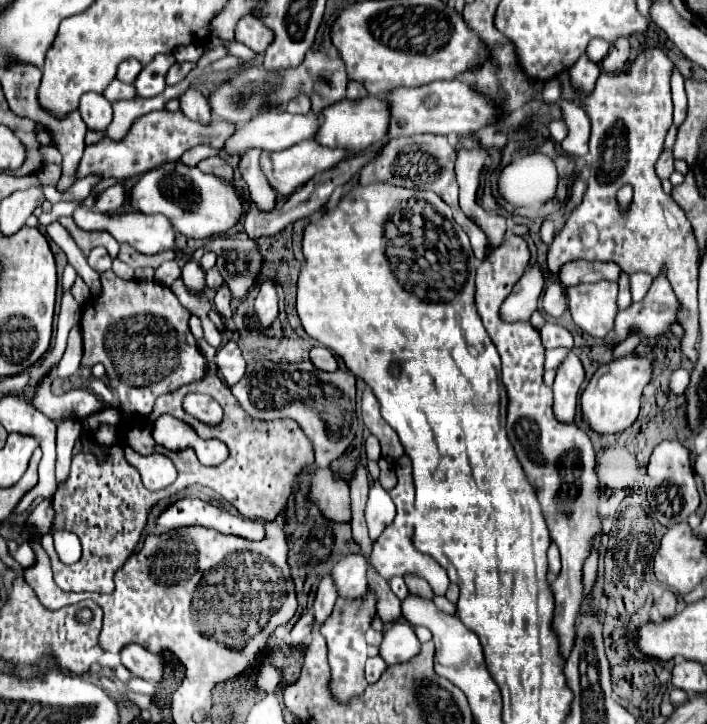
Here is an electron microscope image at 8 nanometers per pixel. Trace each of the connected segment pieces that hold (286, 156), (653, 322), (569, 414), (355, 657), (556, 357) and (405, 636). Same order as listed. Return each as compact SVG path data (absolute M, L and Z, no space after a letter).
M303 140L303 142L287 148L287 150L281 150L281 152L261 152L261 172L265 174L273 192L281 198L287 198L299 186L303 186L309 178L313 178L317 172L323 172L323 170L335 166L343 158L345 158L343 150L331 150L331 148L319 146L313 140Z
M663 268L653 280L647 296L631 304L631 308L621 310L615 318L615 342L625 340L629 328L637 328L643 338L655 338L669 330L677 312L677 298L667 282L667 270Z
M565 358L557 366L553 384L555 394L555 416L567 424L575 424L575 404L585 378L585 370L579 358Z
M369 590L363 600L351 602L351 600L337 598L337 604L335 604L335 610L333 610L331 618L327 618L327 622L321 626L321 634L325 636L327 646L329 646L331 692L335 694L335 698L339 702L347 702L367 688L365 674L363 674L363 666L365 666L365 660L367 660L367 642L365 642L363 634L369 628L369 622L373 618L373 614L375 614L375 598Z
M555 348L555 350L545 352L545 370L551 370L551 368L555 368L559 364L561 352L569 352L569 350L567 348Z
M393 622L391 628L383 634L383 642L379 646L379 656L391 666L401 664L413 658L419 652L419 640L415 630L407 622Z

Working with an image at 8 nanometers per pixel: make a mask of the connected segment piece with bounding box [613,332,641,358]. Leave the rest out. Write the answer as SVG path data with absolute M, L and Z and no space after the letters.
M630 333L625 341L613 348L613 358L621 358L621 356L632 353L640 343L640 340L641 339L637 333Z

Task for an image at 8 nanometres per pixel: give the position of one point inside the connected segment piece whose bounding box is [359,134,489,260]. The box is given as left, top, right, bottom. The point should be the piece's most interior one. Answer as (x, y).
(427, 162)

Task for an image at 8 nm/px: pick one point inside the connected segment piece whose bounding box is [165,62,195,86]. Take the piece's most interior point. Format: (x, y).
(177, 71)

